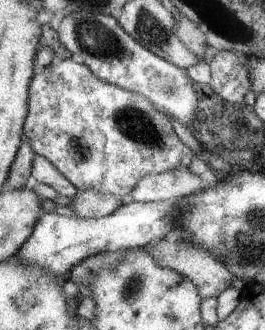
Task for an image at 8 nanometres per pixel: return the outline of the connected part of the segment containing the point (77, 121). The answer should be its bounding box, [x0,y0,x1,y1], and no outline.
[24,58,193,197]

